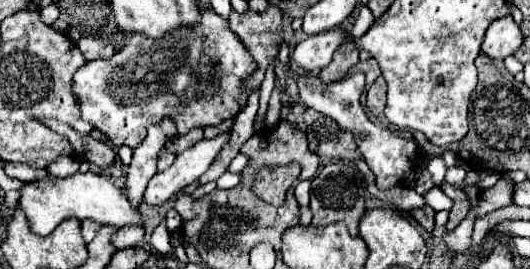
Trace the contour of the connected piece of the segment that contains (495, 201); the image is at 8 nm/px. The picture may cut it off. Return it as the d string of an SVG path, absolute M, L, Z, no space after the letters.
M500 180L496 186L486 190L480 196L480 202L478 202L478 208L476 208L476 218L490 214L490 212L494 212L502 206L512 204L512 186L514 184L510 180Z

